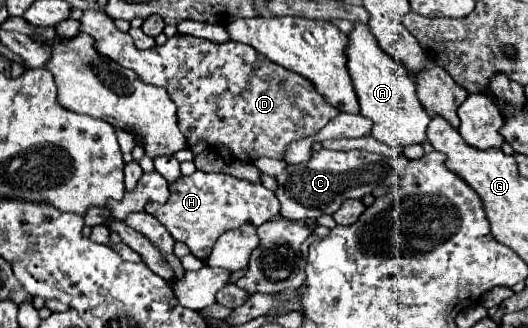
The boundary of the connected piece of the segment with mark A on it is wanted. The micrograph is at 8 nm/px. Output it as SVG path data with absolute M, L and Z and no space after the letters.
M353 22L353 26L353 32L347 34L347 68L361 104L361 114L375 122L371 134L377 140L399 148L423 144L427 140L425 130L429 124L429 114L415 94L415 84L411 82L409 72L395 58L389 58L381 46L377 46L377 40L373 38L367 24Z

